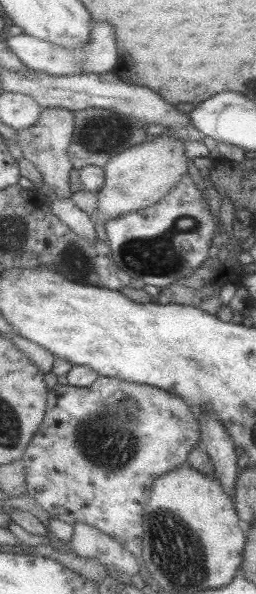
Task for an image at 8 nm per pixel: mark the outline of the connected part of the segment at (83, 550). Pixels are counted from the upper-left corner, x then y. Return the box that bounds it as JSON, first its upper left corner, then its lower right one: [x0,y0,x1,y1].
[60,521,140,577]

